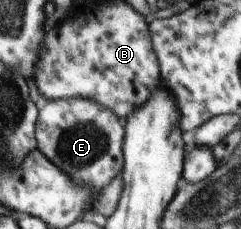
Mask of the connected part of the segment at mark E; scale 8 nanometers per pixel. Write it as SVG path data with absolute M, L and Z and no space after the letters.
M70 97L70 99L50 99L39 110L35 123L35 137L40 150L58 169L62 169L66 175L72 177L74 183L86 187L92 185L92 189L100 191L105 185L120 173L124 167L123 141L125 129L123 121L116 117L114 111L102 107L94 99L86 97Z

